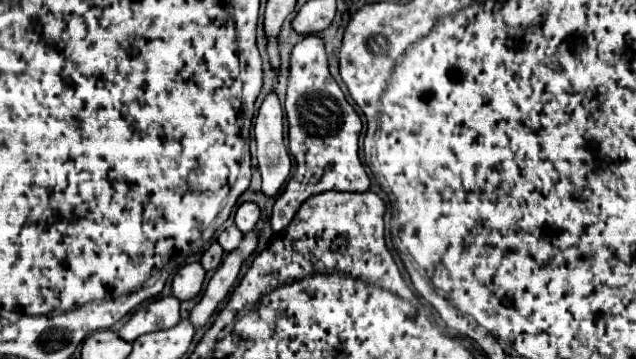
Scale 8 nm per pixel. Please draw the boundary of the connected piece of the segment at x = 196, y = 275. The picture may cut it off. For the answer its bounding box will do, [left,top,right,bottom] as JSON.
[172,262,204,300]

